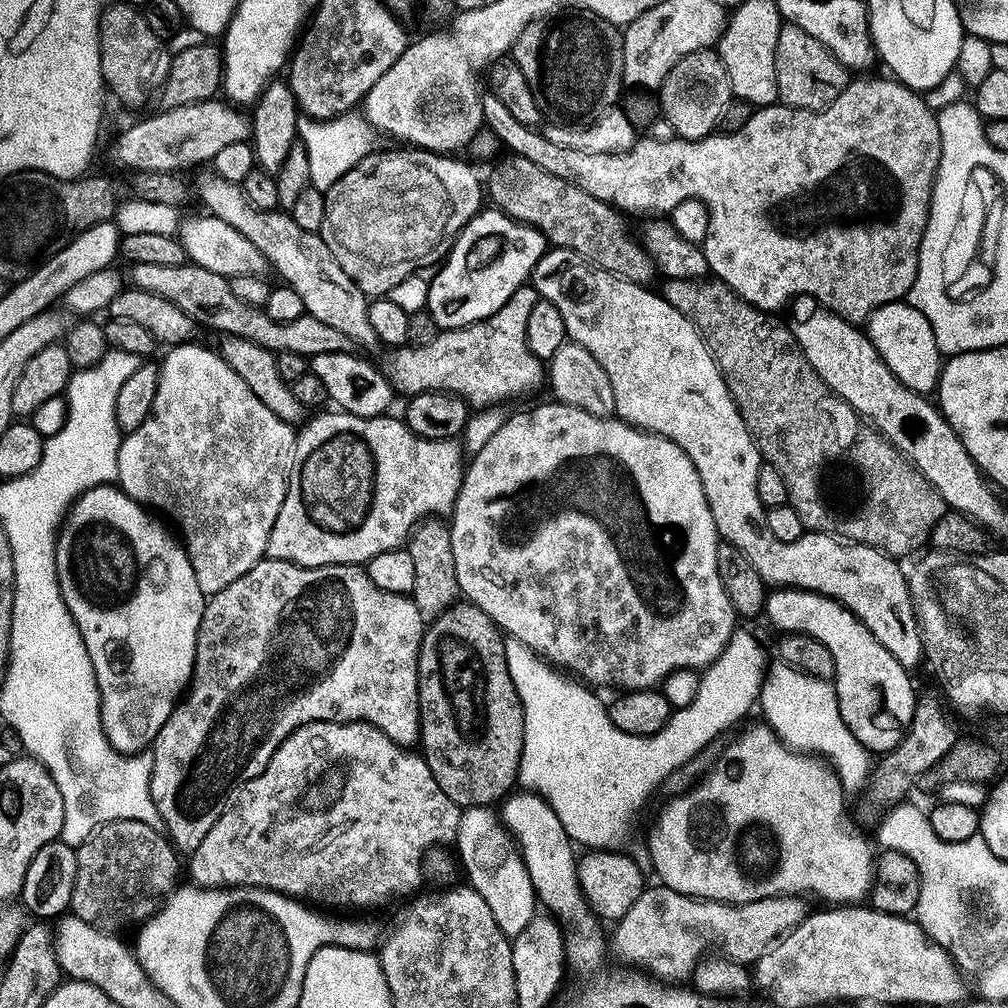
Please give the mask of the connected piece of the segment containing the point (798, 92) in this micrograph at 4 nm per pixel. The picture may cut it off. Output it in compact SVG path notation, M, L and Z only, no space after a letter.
M783 23L775 52L775 78L778 100L789 108L801 108L818 112L830 106L842 92L848 81L847 71L826 50L822 42L807 34L801 27Z

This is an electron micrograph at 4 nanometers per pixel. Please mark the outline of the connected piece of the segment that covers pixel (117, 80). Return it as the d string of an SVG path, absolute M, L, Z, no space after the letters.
M112 2L100 15L100 61L104 87L132 108L142 107L152 92L159 93L163 89L173 57L168 48L169 45L150 30L139 7Z

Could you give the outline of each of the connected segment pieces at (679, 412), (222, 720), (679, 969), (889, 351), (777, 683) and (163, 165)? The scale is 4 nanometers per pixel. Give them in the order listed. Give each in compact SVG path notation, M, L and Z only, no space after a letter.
M549 247L534 266L530 284L539 299L558 306L558 314L562 314L562 322L566 322L568 340L582 345L594 356L598 366L605 370L613 387L615 415L635 428L670 438L670 442L686 450L686 458L694 462L694 470L698 470L698 478L702 478L702 490L706 494L710 514L714 514L717 537L738 546L738 550L754 562L765 585L804 588L839 601L866 625L882 646L894 654L903 668L915 670L920 660L922 664L925 659L924 639L920 637L920 624L916 621L907 575L893 557L866 544L845 542L828 530L808 530L797 540L784 542L774 536L770 526L766 526L766 504L759 492L759 478L762 475L760 451L752 441L696 325L689 322L663 295L656 293L655 296L651 287L618 278L574 254L574 250L569 248Z
M265 558L255 564L246 574L234 578L230 586L222 586L204 601L202 622L198 626L196 657L192 663L192 678L186 695L172 709L170 718L158 730L156 739L150 745L152 753L152 777L150 794L154 806L164 823L163 831L181 853L190 854L206 838L210 826L218 822L226 807L224 795L235 793L241 784L253 780L270 762L274 750L294 730L315 720L339 720L347 722L360 720L380 728L395 744L411 749L412 743L420 740L420 699L418 698L418 654L424 637L426 621L411 595L402 592L387 592L370 582L367 571L358 564L327 564L307 568L290 560Z
M663 886L655 887L645 887L625 916L615 921L613 928L616 929L610 932L610 948L614 956L616 952L618 959L628 963L625 965L647 970L653 977L664 982L680 982L683 981L680 980L683 976L691 977L695 965L701 963L703 956L700 955L711 944L725 944L728 947L729 961L747 966L755 965L781 936L797 928L810 911L809 905L804 905L800 896L771 896L745 904L723 904L717 900L700 900L697 896L687 896Z
M897 302L874 309L868 315L866 331L882 362L886 362L886 366L906 387L921 394L937 391L942 354L938 350L934 330L930 330L930 322L926 322L924 315L915 306L907 302Z
M776 660L770 666L770 684L772 680L772 720L770 726L774 733L788 747L795 751L802 751L806 754L819 754L830 761L831 767L840 778L840 785L845 793L852 794L865 787L870 775L870 753L863 748L850 734L850 730L842 722L841 708L838 706L835 685L831 681L820 679L817 676L808 675L798 671L797 668L789 666L781 660Z
M220 98L203 100L197 104L187 104L177 108L165 107L164 112L157 116L148 116L137 124L132 124L116 140L116 160L124 168L132 168L133 173L164 171L179 173L182 169L188 168L191 164L200 163L200 166L212 162L220 150L225 149L230 143L242 143L250 136L249 117L243 116L243 111L237 110L231 103Z

